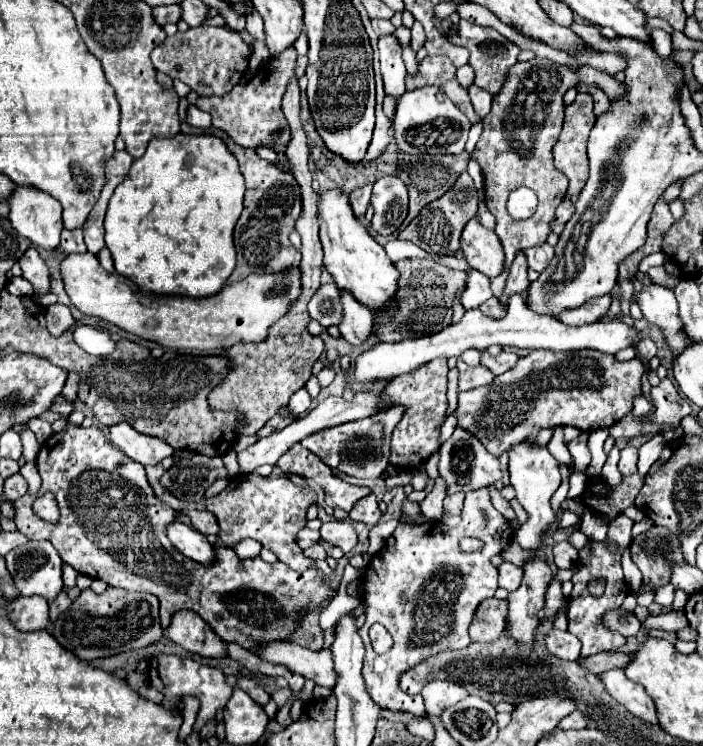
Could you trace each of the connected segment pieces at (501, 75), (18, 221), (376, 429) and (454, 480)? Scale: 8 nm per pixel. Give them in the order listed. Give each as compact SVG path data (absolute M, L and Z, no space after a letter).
M461 20L457 36L451 42L465 46L471 52L469 64L475 68L475 84L491 94L497 94L503 86L507 70L517 62L519 46L503 44L503 36L493 34L493 28L477 26Z
M17 186L9 198L11 226L41 248L57 248L61 240L63 220L61 204L45 192L31 186Z
M377 416L353 420L335 428L325 428L323 432L307 436L307 440L301 440L301 444L313 454L317 454L325 464L347 466L347 474L357 478L379 478L379 474L387 468L387 456L391 454L389 440L385 436L385 424Z
M457 428L451 434L451 438L439 448L439 476L445 480L447 496L451 496L455 492L467 494L471 490L491 488L495 482L499 482L501 480L501 466L499 466L499 458L491 456L473 434Z

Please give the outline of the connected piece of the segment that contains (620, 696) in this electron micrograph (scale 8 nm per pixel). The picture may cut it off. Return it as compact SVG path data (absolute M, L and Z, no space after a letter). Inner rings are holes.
M609 670L609 672L601 674L601 682L605 684L607 692L619 704L623 704L633 716L637 716L649 724L659 724L651 696L647 696L643 686L631 682L623 670Z

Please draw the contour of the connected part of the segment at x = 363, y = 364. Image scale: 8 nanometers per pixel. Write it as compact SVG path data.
M511 296L509 300L509 310L505 318L489 318L483 316L479 308L475 310L467 310L465 316L459 320L459 324L447 326L437 334L431 336L423 336L417 340L403 340L403 342L395 342L395 344L387 344L381 342L371 350L365 350L357 362L355 362L355 376L357 380L363 382L373 382L379 378L395 378L399 374L407 374L435 358L459 358L467 348L477 348L477 350L487 350L491 344L499 344L499 346L517 346L517 348L527 348L527 350L537 350L537 348L545 348L545 350L555 350L555 352L569 352L569 350L583 350L583 348L593 348L599 352L607 352L607 354L615 354L627 346L633 346L637 332L619 322L619 320L603 320L603 322L595 322L595 324L587 324L587 326L567 326L559 320L553 320L551 316L541 316L535 314L533 310L529 310L525 306L525 302L521 300L521 296Z

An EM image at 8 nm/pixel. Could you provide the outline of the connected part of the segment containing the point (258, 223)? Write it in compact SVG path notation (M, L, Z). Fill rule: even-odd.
M181 98L179 102L180 131L185 134L213 134L219 136L229 152L237 158L239 170L245 178L245 208L239 216L239 222L235 224L235 248L237 248L237 266L235 272L229 276L227 284L239 282L247 278L249 274L271 274L287 270L289 266L299 266L299 250L293 248L289 242L289 234L295 228L295 222L301 212L301 196L299 186L291 174L285 174L277 170L273 164L261 160L255 150L243 148L235 144L226 132L219 132L214 127L199 129L189 126L185 120L187 112L187 98Z

